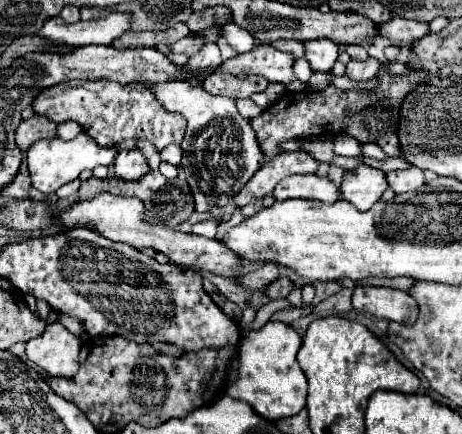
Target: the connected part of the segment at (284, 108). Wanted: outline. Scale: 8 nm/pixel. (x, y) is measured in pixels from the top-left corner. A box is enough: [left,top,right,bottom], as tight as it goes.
[251,66,427,160]

